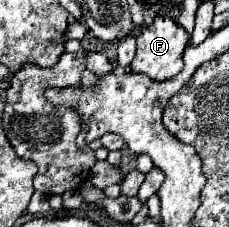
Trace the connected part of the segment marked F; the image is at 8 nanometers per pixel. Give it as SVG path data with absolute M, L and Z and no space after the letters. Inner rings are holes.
M157 16L139 36L137 36L137 54L131 62L131 70L139 74L147 74L151 80L169 80L183 68L183 50L187 46L187 32L171 18Z

